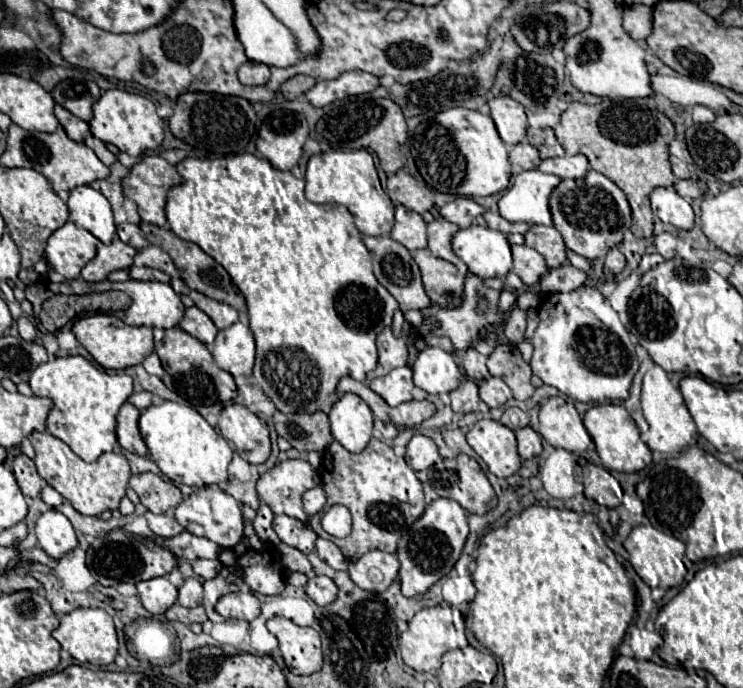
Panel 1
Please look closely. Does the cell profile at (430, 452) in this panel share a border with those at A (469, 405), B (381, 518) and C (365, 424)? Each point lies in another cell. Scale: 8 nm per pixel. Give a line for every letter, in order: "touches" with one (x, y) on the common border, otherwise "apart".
A: apart
B: touches (409, 465)
C: apart

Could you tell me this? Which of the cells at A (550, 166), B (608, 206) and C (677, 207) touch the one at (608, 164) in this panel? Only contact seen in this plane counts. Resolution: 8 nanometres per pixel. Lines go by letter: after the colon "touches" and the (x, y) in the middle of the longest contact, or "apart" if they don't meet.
A: touches (583, 155)
B: touches (613, 183)
C: touches (651, 208)

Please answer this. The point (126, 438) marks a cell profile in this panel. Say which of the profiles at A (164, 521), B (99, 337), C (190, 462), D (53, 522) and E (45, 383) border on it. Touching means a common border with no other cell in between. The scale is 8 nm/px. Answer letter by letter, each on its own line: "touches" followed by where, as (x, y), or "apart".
A: apart
B: apart
C: touches (141, 434)
D: apart
E: touches (116, 421)

